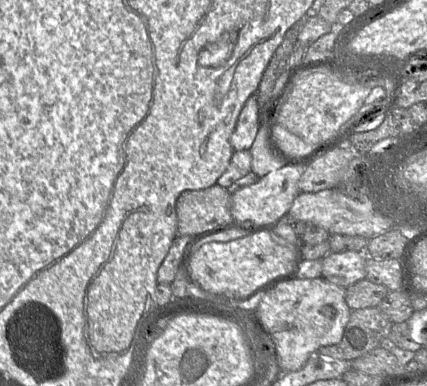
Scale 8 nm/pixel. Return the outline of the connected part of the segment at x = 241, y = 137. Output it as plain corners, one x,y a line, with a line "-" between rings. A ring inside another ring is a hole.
256,93
244,104
231,136
234,151
250,150
259,130
259,104

